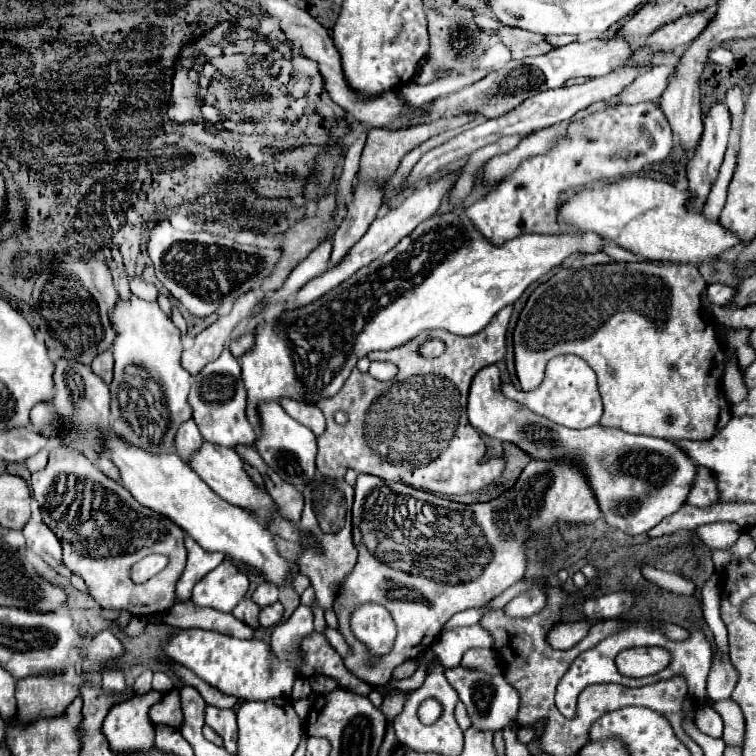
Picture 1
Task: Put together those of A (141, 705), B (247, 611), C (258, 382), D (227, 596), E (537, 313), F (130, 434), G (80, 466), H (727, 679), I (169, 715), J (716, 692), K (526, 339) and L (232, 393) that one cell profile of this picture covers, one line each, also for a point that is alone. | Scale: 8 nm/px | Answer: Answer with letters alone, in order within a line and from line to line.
A
B
C
D
E K
F
G
H J
I
L

